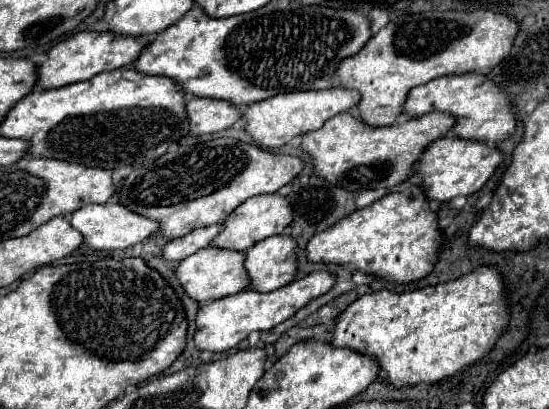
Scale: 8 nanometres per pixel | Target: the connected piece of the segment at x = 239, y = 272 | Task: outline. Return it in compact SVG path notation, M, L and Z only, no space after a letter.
M209 245L207 249L199 249L199 253L193 253L191 257L183 259L179 263L175 275L181 281L185 293L199 303L235 295L249 287L249 275L245 269L245 251L221 249L221 247L213 247L213 245Z

